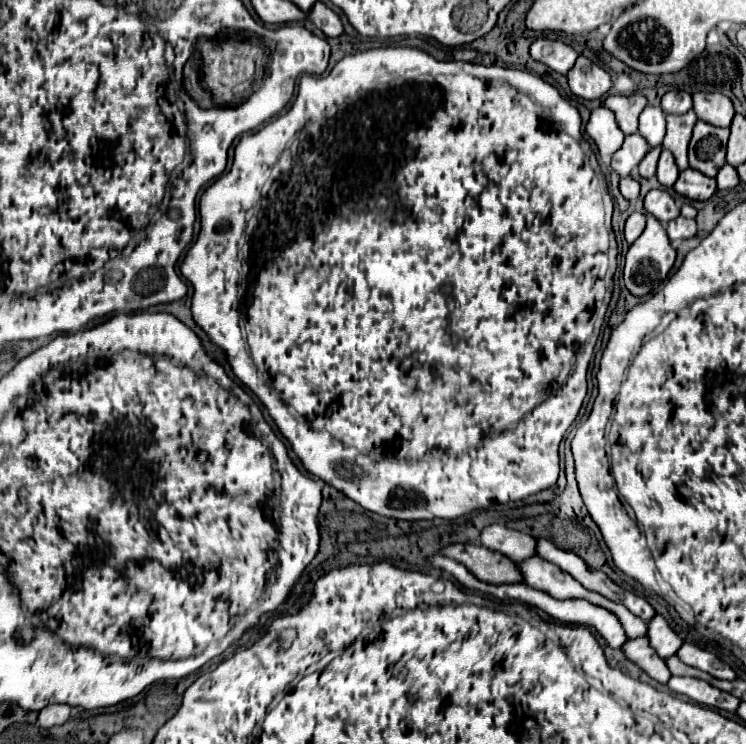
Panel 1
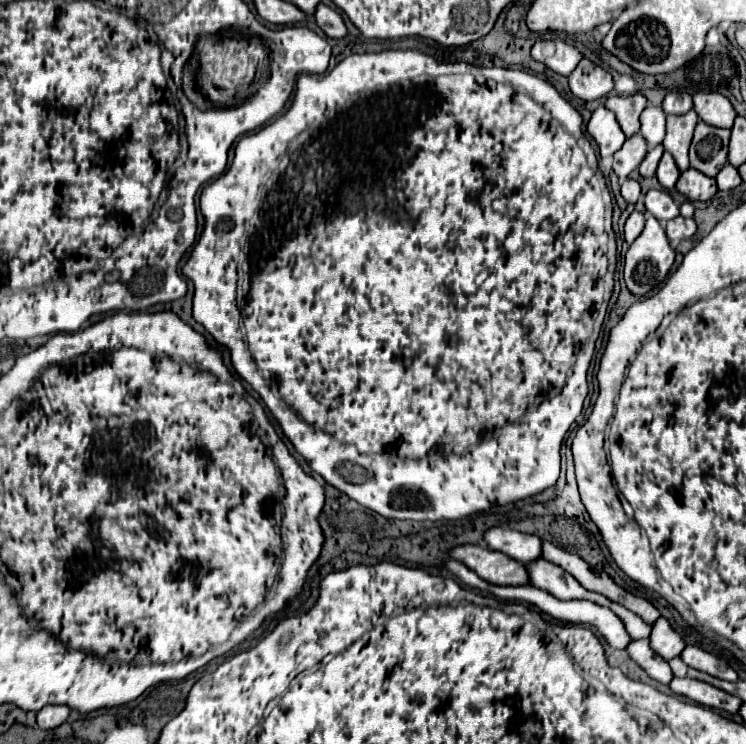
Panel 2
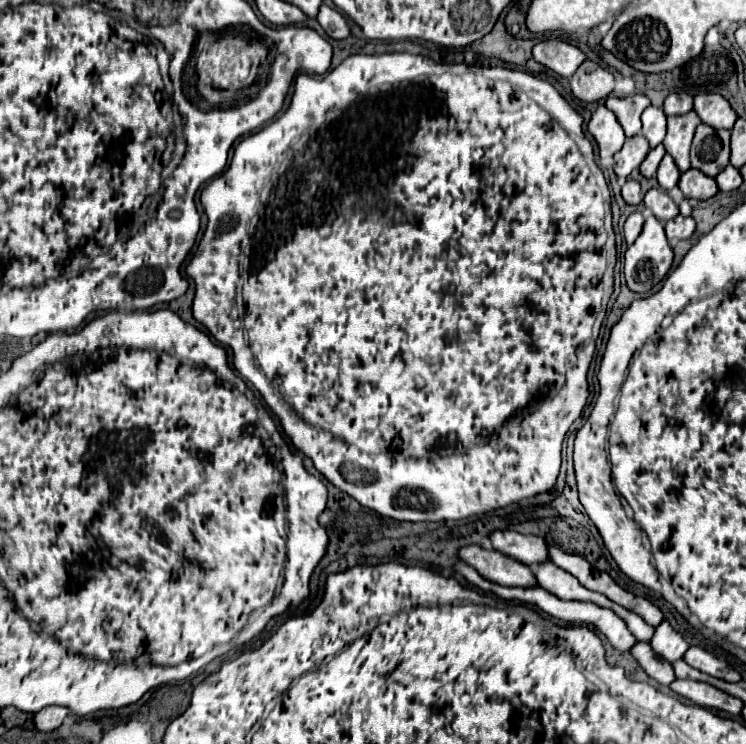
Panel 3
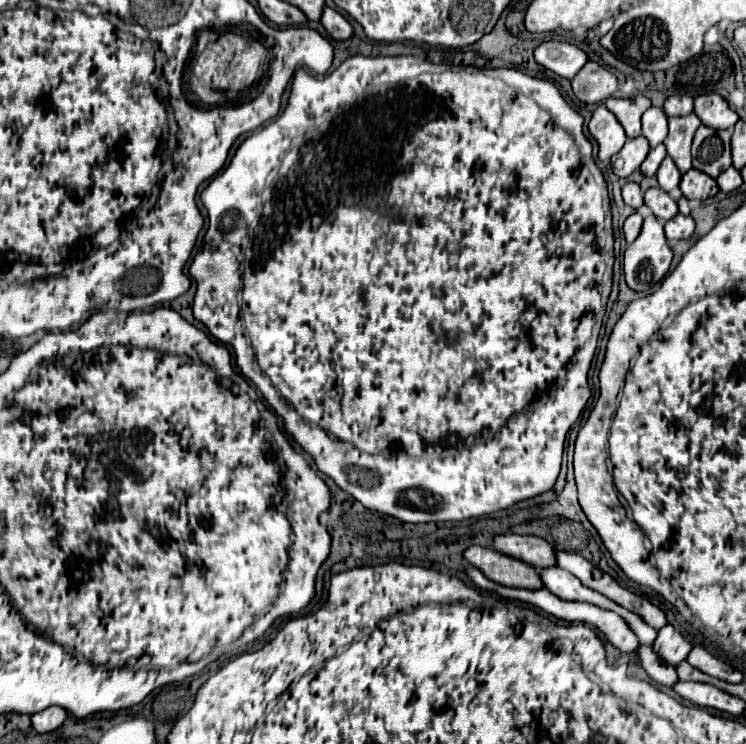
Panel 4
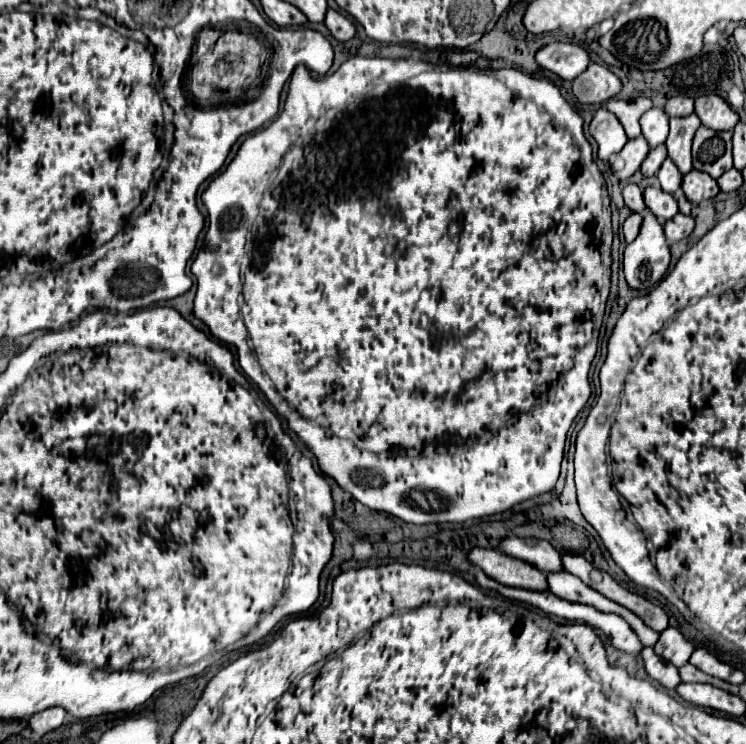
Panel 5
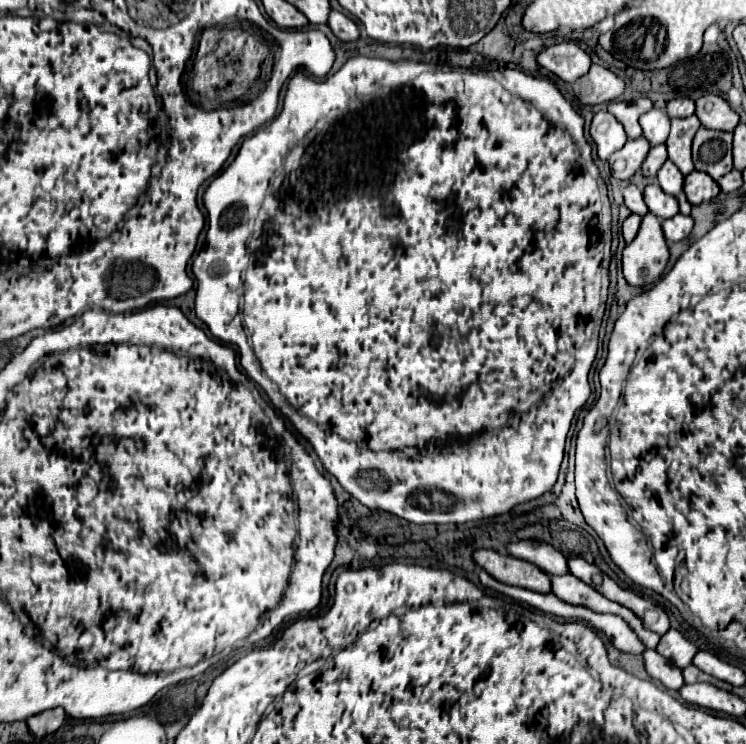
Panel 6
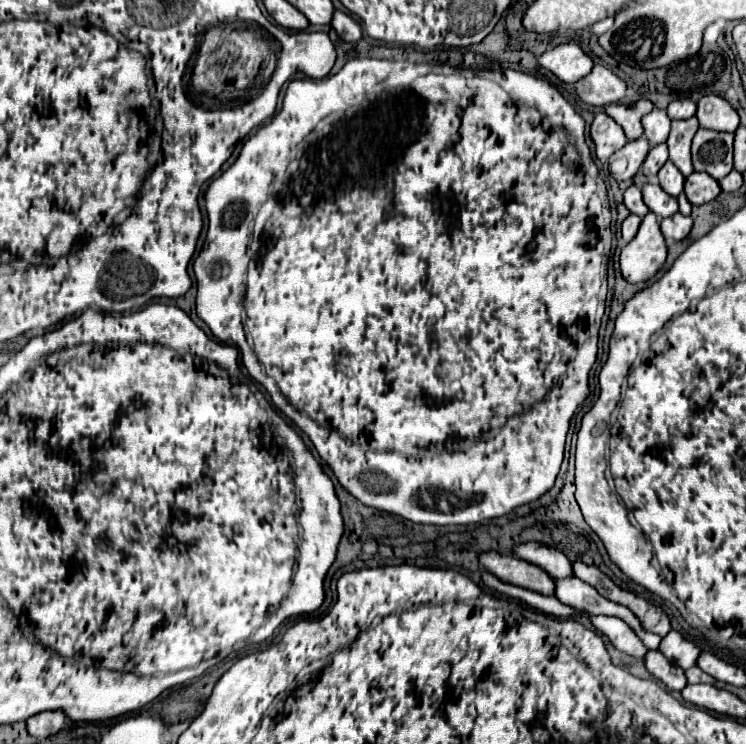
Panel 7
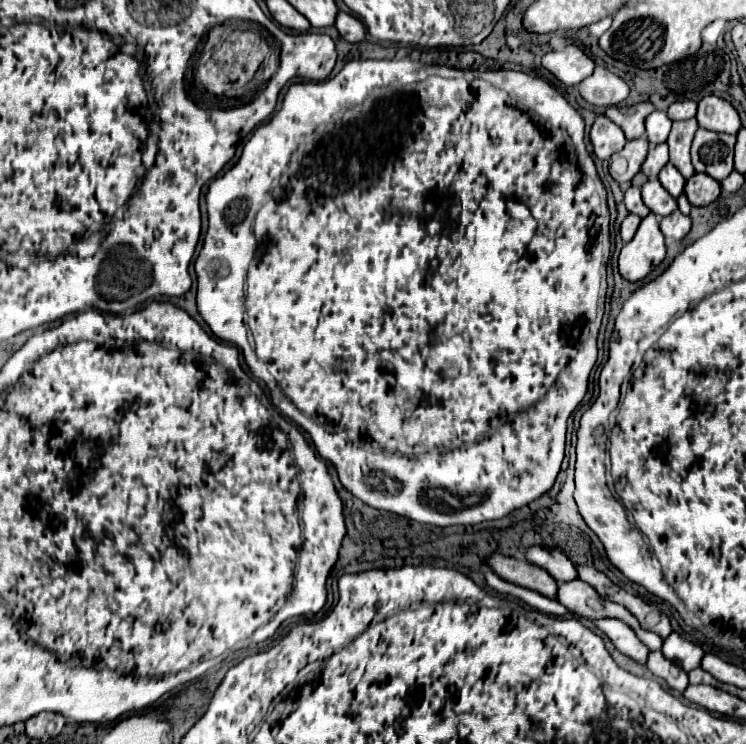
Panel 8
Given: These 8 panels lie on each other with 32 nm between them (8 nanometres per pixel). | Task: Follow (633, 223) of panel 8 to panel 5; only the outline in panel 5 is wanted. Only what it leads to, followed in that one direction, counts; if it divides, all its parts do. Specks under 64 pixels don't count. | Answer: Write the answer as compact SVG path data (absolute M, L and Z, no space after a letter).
M630 214L630 216L626 218L622 230L624 230L624 238L626 238L628 244L638 236L638 232L640 232L640 224L642 224L642 216L640 216L640 214Z

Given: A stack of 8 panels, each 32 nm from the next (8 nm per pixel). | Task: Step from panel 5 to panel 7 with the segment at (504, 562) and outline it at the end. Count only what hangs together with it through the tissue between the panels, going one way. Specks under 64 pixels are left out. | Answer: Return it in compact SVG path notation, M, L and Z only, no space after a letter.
M482 552L478 554L478 562L492 574L496 574L506 584L516 584L528 590L554 594L554 582L552 578L538 566L528 564L526 560L520 560L512 554L504 556L500 552Z

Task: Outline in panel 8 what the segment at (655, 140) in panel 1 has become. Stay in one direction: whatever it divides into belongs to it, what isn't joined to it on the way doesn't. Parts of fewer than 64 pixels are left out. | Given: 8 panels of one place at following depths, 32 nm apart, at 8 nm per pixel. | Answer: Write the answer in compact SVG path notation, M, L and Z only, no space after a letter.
M654 110L646 120L644 120L644 126L646 126L646 136L650 140L652 146L660 144L660 142L666 142L668 138L668 132L670 132L670 118L666 116L666 112L662 110Z

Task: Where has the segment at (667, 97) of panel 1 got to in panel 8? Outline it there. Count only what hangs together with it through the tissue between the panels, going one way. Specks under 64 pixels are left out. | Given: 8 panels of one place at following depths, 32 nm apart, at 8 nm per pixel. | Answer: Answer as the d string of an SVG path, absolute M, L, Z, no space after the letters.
M682 100L682 102L674 102L668 108L668 118L670 120L688 120L696 116L696 102L692 100Z

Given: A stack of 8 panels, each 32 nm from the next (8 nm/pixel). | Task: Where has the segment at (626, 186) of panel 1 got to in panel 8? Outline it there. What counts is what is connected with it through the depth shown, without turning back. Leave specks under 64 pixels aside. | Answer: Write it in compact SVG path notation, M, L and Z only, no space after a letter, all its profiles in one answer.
M630 186L630 188L624 192L624 204L626 204L628 212L632 212L632 214L638 214L640 218L646 218L646 216L650 214L648 206L642 202L640 188L636 188L636 186Z

